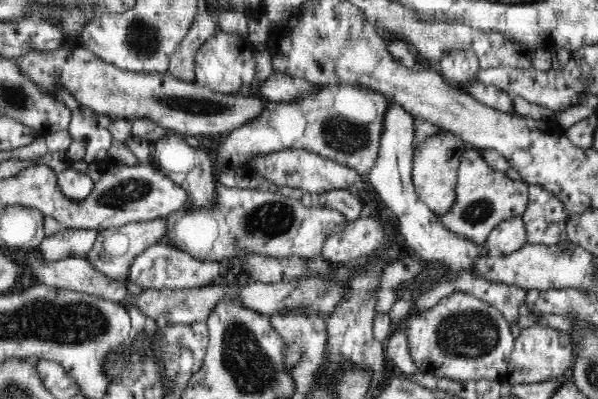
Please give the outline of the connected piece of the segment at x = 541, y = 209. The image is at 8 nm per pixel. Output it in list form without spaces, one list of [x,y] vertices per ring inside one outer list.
[[[528,186],[528,206],[521,215],[528,234],[528,244],[555,245],[567,242],[565,208],[551,192]]]

